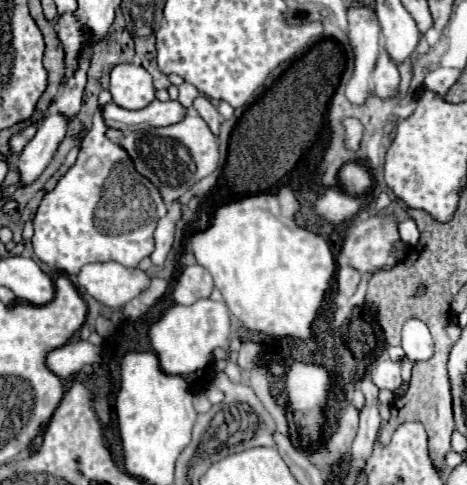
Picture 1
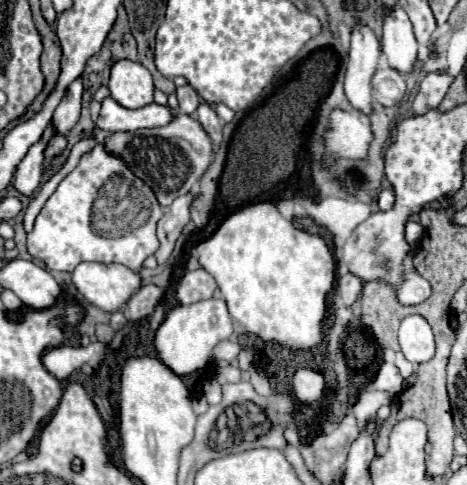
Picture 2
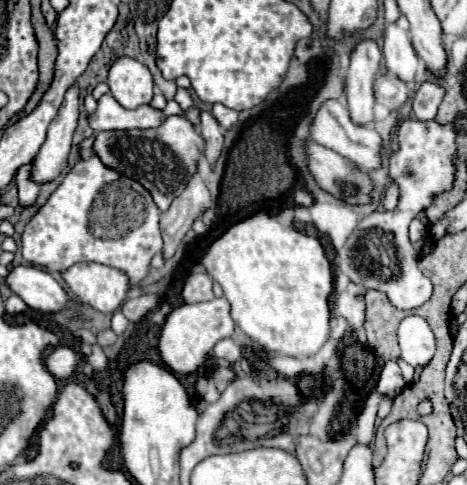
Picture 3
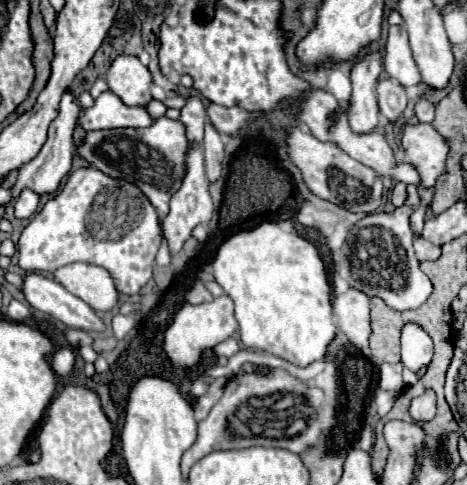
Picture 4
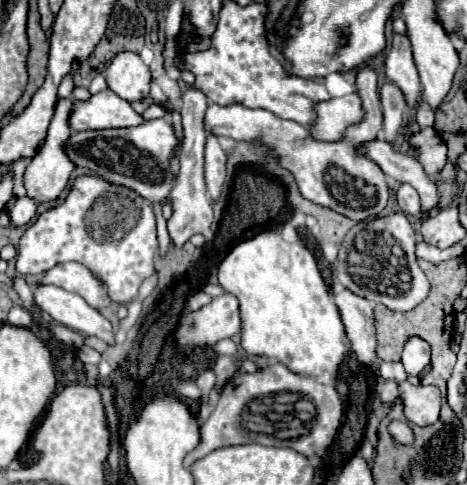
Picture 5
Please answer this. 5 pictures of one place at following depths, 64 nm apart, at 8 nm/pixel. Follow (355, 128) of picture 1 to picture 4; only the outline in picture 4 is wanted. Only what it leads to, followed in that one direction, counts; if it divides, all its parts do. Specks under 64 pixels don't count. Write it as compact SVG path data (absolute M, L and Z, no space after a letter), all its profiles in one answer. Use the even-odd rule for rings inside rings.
M322 90L312 92L312 94L308 96L308 100L302 104L300 122L310 130L310 134L312 134L314 138L318 138L320 142L336 144L342 152L346 152L346 154L352 156L354 160L360 160L364 166L372 168L376 174L380 174L380 176L390 176L390 178L400 180L400 182L406 182L406 184L416 184L418 190L420 190L420 196L422 196L422 204L420 204L420 208L412 214L412 218L410 218L410 228L414 230L414 236L420 236L420 234L422 234L424 214L426 214L426 210L428 210L432 192L420 188L420 176L418 176L418 172L414 170L414 166L410 166L410 164L398 164L398 162L396 162L392 148L388 146L388 142L384 140L384 136L382 136L380 132L354 134L352 128L348 128L348 116L346 116L344 108L340 108L340 104L336 102L336 98L334 98L332 94L322 92ZM334 114L336 114L336 116L334 116Z

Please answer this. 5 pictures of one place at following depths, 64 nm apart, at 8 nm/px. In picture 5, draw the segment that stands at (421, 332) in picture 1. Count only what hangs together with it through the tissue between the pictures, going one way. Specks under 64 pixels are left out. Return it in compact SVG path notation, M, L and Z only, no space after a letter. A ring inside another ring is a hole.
M410 336L404 344L402 364L408 374L418 376L430 364L430 344L420 336Z

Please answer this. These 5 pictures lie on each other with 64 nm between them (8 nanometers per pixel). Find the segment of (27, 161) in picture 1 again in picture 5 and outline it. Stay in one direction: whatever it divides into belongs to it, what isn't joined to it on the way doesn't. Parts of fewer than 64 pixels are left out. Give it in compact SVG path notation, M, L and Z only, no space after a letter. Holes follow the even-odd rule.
M22 196L10 210L10 220L16 226L24 226L34 218L34 214L36 214L36 200L32 200L30 196Z

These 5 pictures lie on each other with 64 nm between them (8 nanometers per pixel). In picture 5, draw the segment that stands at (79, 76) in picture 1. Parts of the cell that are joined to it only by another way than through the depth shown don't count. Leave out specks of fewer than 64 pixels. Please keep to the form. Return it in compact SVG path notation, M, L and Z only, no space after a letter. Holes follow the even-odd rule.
M62 98L56 106L56 114L50 122L48 128L48 136L44 140L44 146L40 148L40 152L32 158L32 162L28 164L26 172L24 172L24 188L28 190L28 196L34 198L38 204L40 202L48 202L48 200L56 200L60 196L60 192L66 188L70 174L74 170L72 160L68 160L68 154L64 152L64 140L68 140L68 136L72 134L72 130L68 128L68 116L72 114L72 100L70 98Z

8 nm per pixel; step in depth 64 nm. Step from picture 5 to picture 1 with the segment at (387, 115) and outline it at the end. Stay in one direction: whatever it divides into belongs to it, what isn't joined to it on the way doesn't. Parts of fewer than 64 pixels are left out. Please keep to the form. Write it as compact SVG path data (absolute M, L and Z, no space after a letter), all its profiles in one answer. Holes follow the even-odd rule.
M382 50L376 62L376 68L372 72L372 82L374 82L374 94L380 98L388 98L396 94L400 76L396 70L396 64L392 64L392 60L388 60L388 54Z

